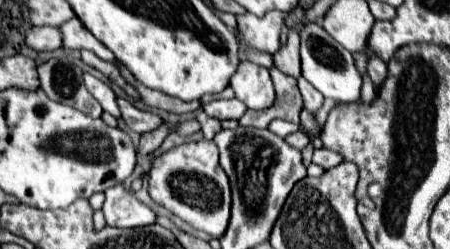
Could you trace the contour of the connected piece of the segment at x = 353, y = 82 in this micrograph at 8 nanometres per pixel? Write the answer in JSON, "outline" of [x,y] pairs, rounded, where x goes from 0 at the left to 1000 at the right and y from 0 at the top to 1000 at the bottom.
{"outline":[[[682,92],[669,124],[669,285],[718,390],[740,398],[744,414],[784,414],[802,390],[807,317],[789,269],[784,221],[762,181],[744,173],[744,157],[704,92]]]}

